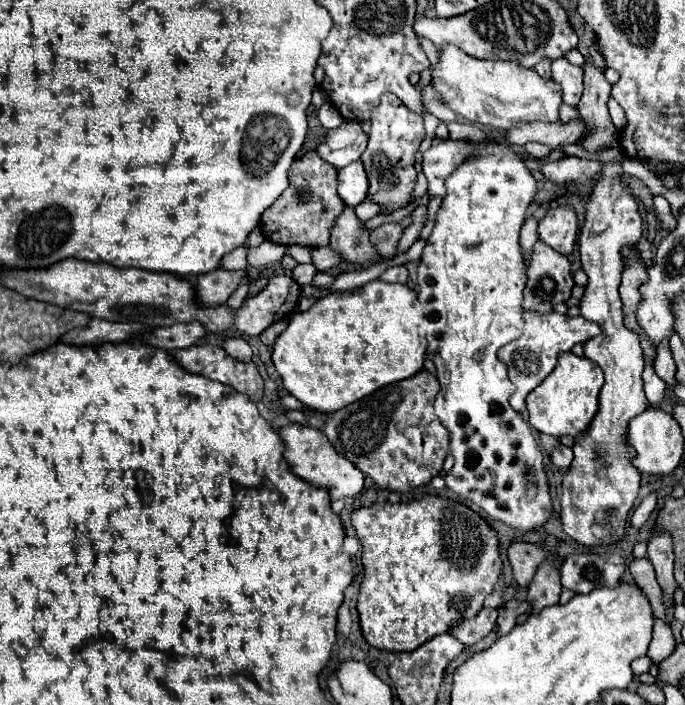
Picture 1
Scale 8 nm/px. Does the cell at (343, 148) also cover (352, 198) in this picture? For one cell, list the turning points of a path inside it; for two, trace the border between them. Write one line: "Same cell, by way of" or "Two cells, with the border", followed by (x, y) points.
Two cells, with the border (337, 170), (341, 170), (342, 168), (348, 166), (348, 164), (361, 160)

